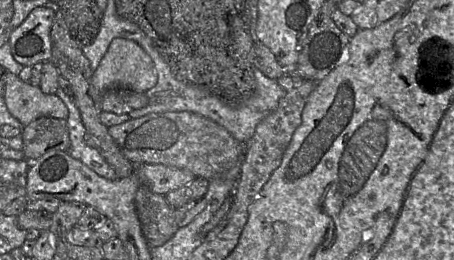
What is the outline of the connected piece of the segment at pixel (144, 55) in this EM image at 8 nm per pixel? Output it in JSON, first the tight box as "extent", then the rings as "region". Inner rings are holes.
{"extent":[92,38,158,97],"region":[[[115,38],[92,76],[92,85],[103,97],[108,90],[123,88],[147,92],[158,75],[148,53],[136,42]]]}

